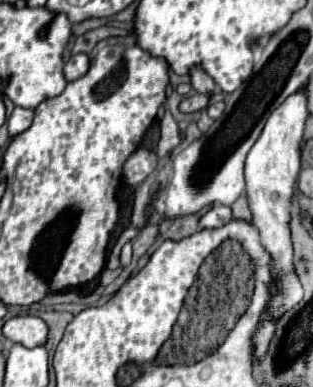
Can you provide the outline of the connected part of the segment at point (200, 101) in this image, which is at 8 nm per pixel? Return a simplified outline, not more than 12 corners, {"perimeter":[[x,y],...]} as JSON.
{"perimeter":[[194,94],[180,102],[180,112],[192,114],[204,110],[206,94]]}

